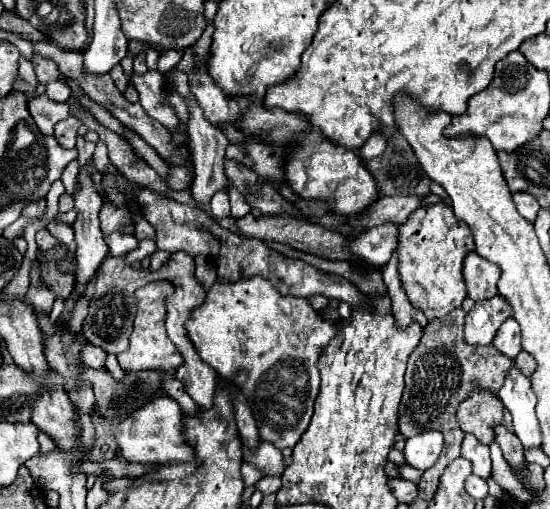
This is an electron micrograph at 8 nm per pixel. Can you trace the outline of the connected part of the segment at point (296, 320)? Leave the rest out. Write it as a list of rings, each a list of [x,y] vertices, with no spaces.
[[[249,277],[239,281],[217,279],[207,291],[203,305],[191,311],[185,323],[185,331],[195,345],[201,361],[213,367],[221,379],[233,379],[241,387],[257,419],[261,439],[273,443],[279,449],[293,449],[309,427],[313,403],[319,393],[319,369],[315,365],[321,349],[327,347],[329,341],[335,337],[335,323],[325,321],[307,299],[283,297],[279,295],[279,291],[275,291],[275,287],[271,287],[271,283],[267,283],[267,279]]]

